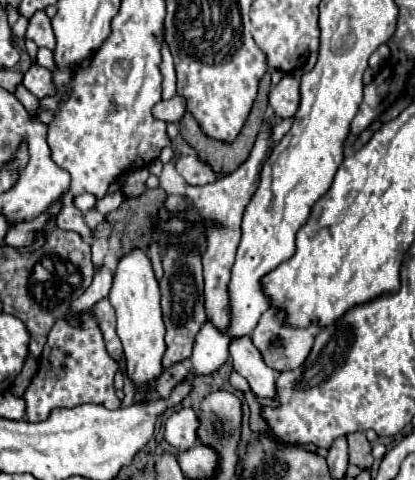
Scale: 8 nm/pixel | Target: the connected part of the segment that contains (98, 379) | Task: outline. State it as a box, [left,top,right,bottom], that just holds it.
[25,312,121,422]

